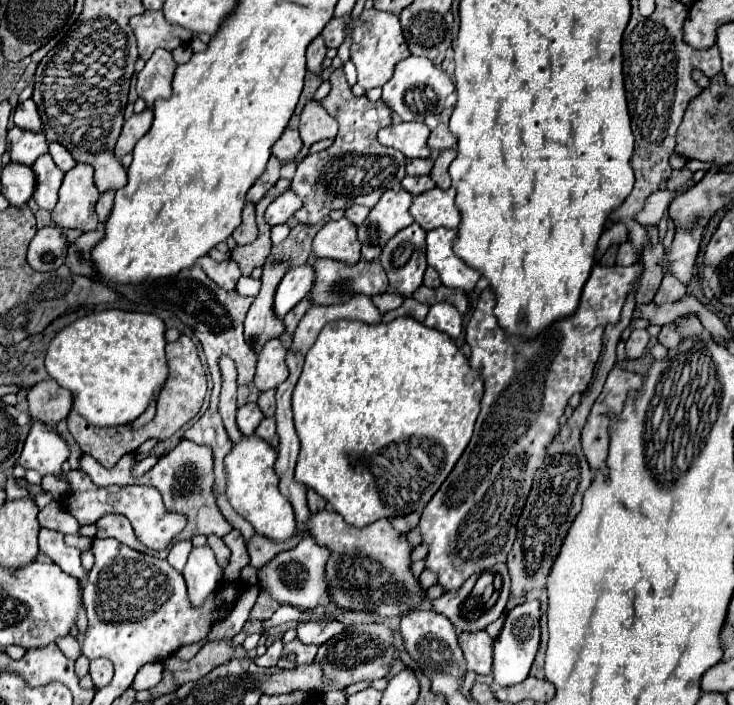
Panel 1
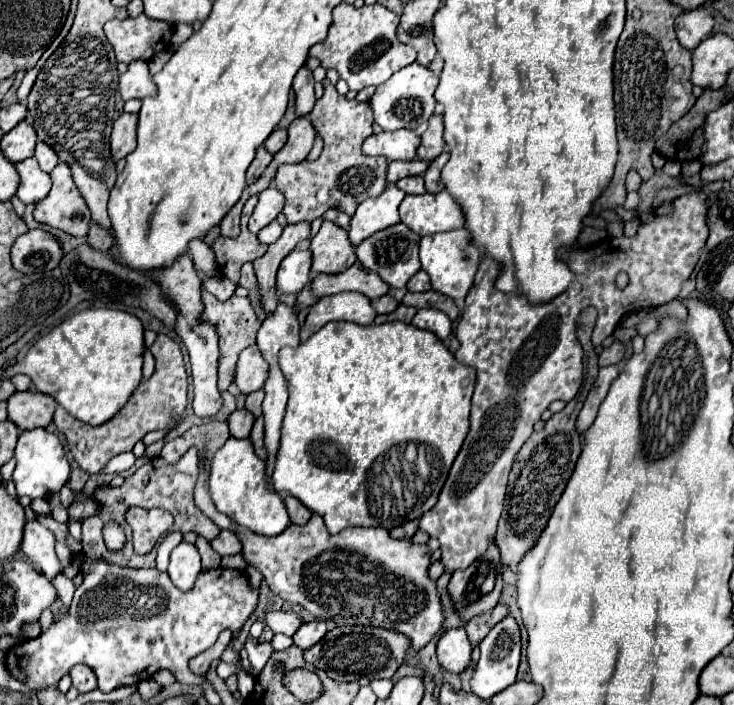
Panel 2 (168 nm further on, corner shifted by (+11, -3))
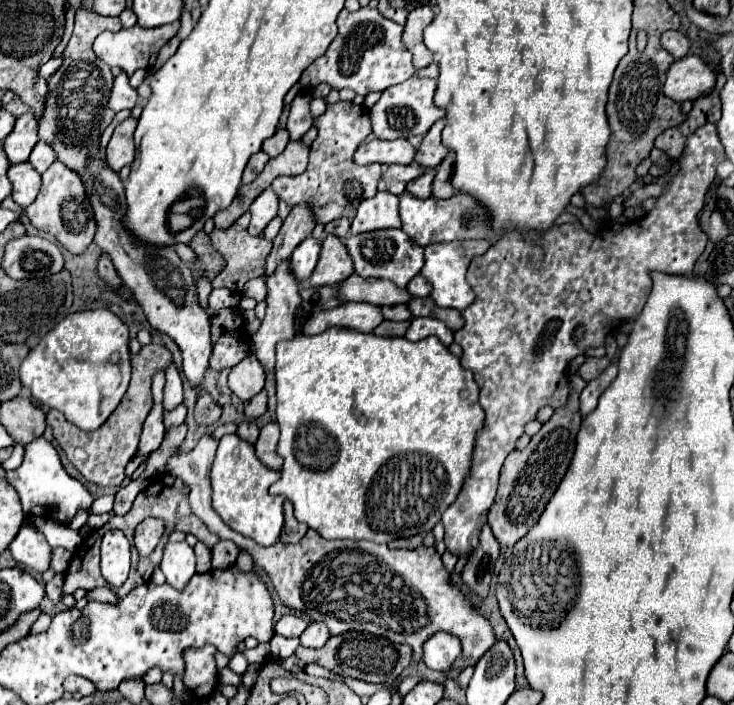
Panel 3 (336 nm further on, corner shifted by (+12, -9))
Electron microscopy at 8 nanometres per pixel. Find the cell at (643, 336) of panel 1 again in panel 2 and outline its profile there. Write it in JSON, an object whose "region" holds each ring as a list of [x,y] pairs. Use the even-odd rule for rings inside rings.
{"region":[[[613,342],[609,348],[605,348],[601,354],[599,354],[599,368],[603,366],[611,366],[611,364],[617,364],[625,354],[625,346],[621,342]]]}

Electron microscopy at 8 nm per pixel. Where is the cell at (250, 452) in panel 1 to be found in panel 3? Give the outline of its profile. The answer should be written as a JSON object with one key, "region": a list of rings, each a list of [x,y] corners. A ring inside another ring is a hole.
{"region":[[[226,434],[218,442],[216,458],[212,464],[212,508],[218,516],[236,532],[246,538],[256,540],[262,546],[272,546],[280,540],[280,532],[284,526],[284,496],[270,496],[268,488],[280,478],[280,472],[268,470],[256,454],[254,446],[238,438],[236,434]]]}

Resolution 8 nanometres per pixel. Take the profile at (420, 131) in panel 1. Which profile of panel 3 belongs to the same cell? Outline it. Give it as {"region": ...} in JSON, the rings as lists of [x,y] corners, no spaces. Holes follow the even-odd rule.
{"region":[[[372,140],[364,142],[356,154],[354,162],[358,165],[379,163],[382,165],[401,164],[408,165],[414,160],[416,148],[406,140]]]}

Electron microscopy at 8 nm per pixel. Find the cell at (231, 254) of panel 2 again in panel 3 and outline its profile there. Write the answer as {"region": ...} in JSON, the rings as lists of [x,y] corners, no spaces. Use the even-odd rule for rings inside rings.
{"region":[[[246,212],[244,216],[240,216],[234,226],[230,226],[228,230],[218,230],[214,228],[210,238],[212,238],[212,246],[222,254],[226,266],[224,270],[212,280],[212,286],[214,288],[230,288],[230,290],[236,290],[238,294],[242,294],[242,288],[244,284],[250,280],[250,278],[256,278],[256,276],[262,276],[264,274],[264,262],[266,262],[266,256],[272,248],[272,242],[264,240],[264,238],[252,238],[246,228],[248,228],[248,222],[250,222],[250,212]]]}

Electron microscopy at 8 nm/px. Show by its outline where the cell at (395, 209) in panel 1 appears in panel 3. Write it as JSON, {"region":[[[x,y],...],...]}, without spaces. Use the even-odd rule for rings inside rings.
{"region":[[[378,192],[374,198],[364,200],[358,206],[358,212],[352,220],[350,234],[362,234],[372,230],[384,230],[384,228],[401,228],[399,217],[400,196]]]}

